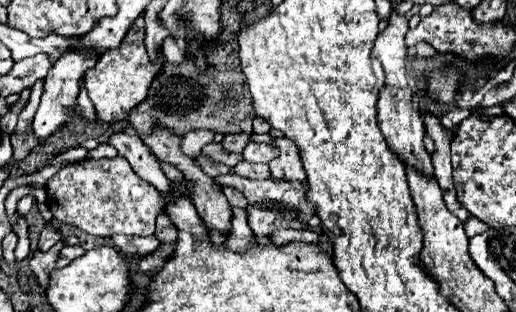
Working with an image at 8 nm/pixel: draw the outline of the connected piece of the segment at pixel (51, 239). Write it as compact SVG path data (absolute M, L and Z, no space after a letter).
M47 224L41 232L41 238L39 238L39 250L49 250L57 240L61 240L61 230Z

